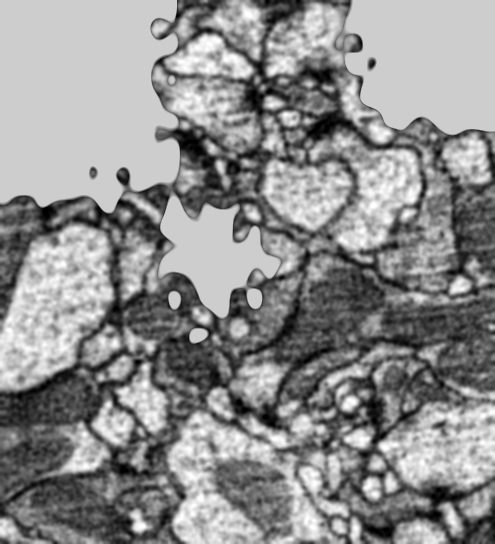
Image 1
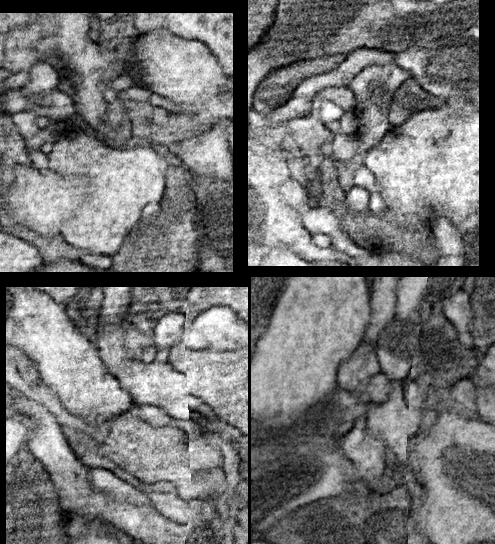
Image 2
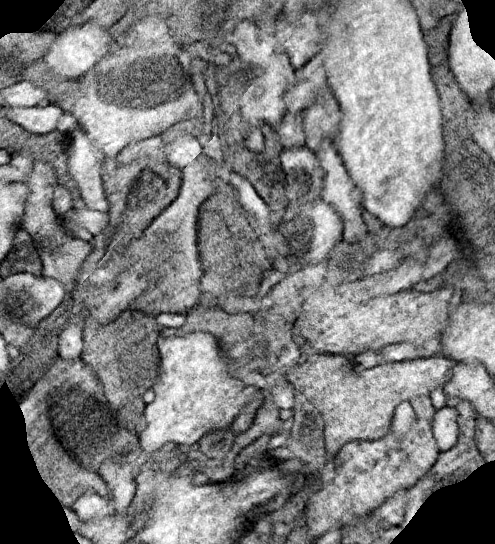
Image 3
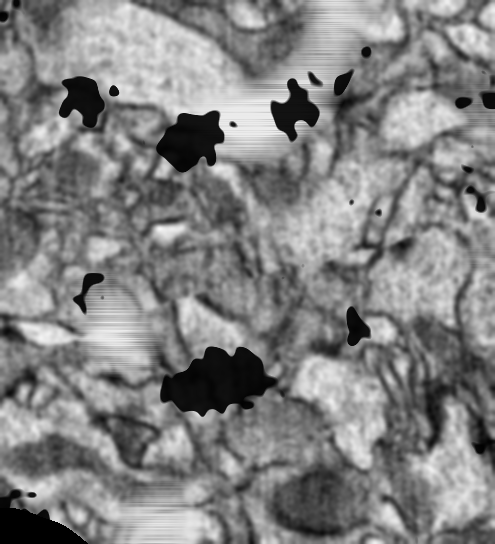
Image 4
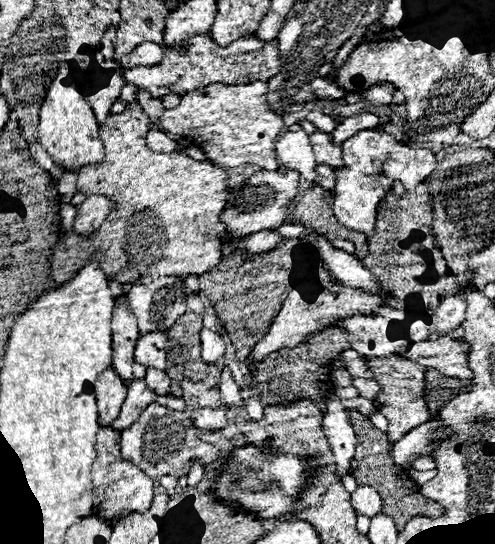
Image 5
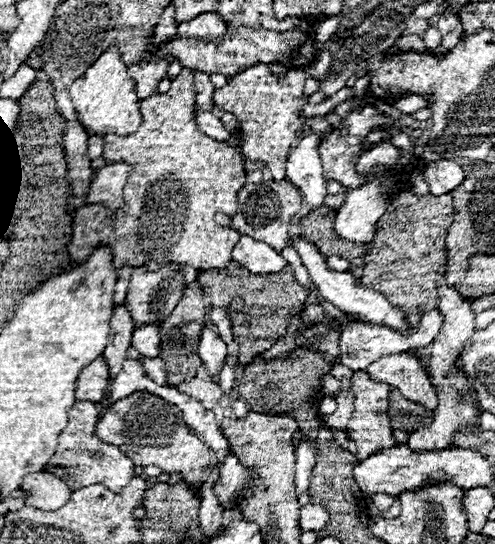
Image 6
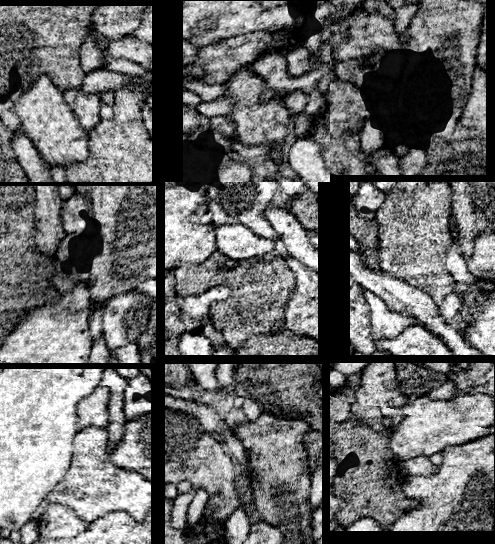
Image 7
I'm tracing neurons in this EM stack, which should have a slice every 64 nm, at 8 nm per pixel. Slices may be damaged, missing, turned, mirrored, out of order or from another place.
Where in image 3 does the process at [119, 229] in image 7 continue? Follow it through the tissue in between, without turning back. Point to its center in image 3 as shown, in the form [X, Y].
[338, 321]

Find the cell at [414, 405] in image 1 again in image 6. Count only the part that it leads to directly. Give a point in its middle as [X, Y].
[404, 417]

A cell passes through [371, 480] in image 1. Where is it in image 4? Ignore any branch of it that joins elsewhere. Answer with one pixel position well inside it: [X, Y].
[49, 375]

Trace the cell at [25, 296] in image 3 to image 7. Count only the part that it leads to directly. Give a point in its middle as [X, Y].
[414, 344]

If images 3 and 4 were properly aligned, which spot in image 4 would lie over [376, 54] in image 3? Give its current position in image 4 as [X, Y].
[139, 53]

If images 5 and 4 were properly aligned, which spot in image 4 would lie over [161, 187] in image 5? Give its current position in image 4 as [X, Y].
[328, 217]

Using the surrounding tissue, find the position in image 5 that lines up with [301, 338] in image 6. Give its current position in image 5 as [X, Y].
[300, 318]

